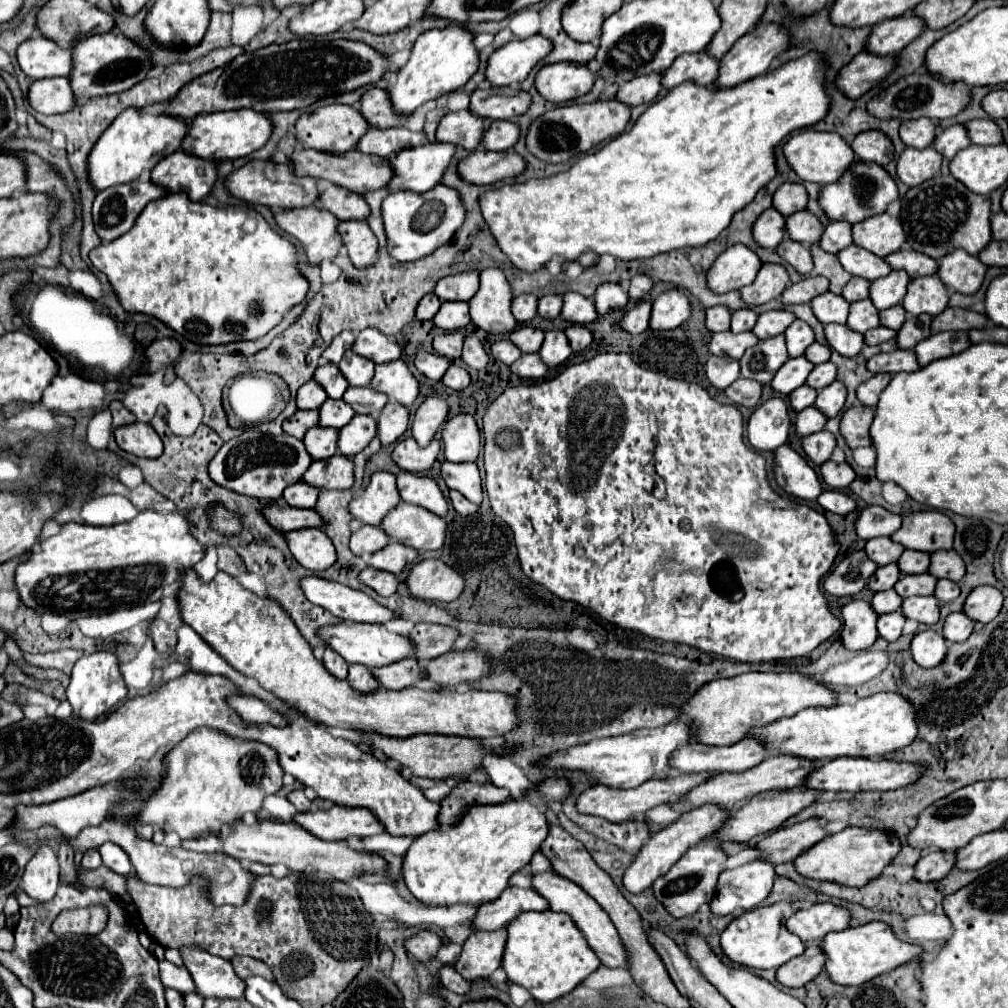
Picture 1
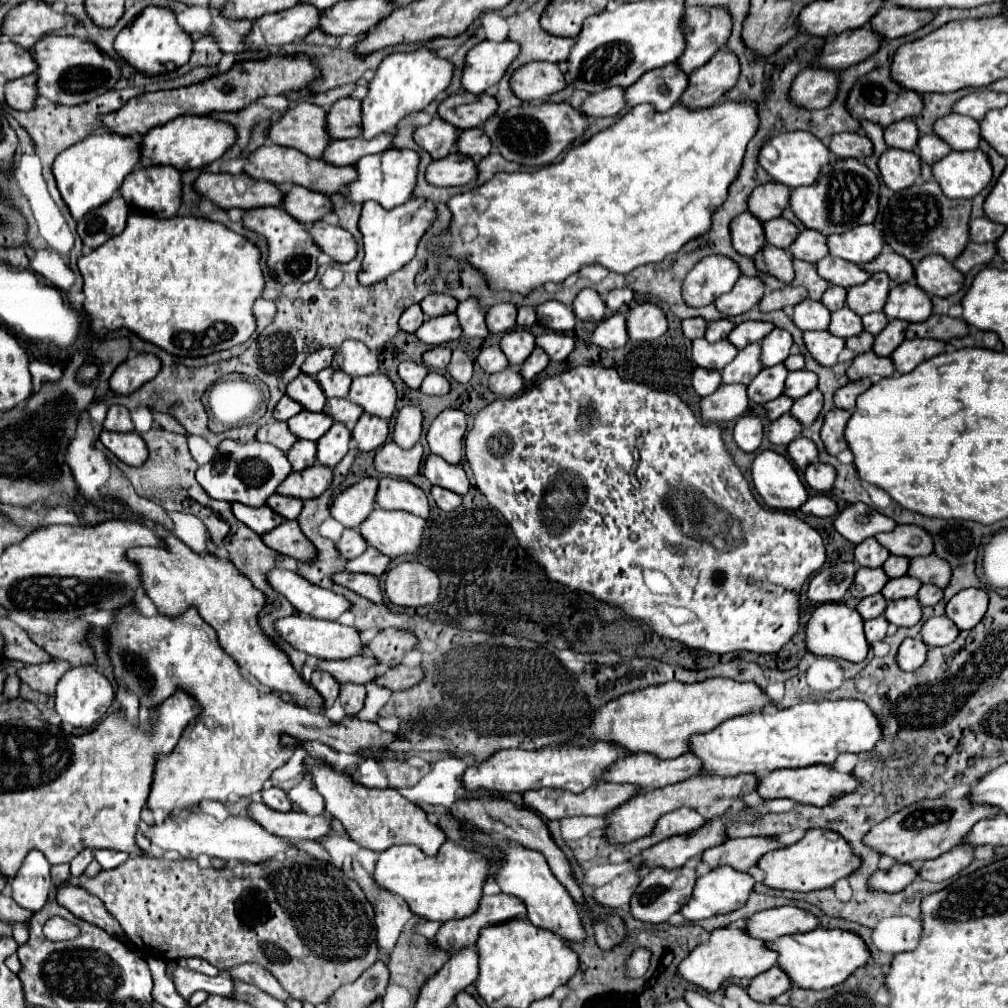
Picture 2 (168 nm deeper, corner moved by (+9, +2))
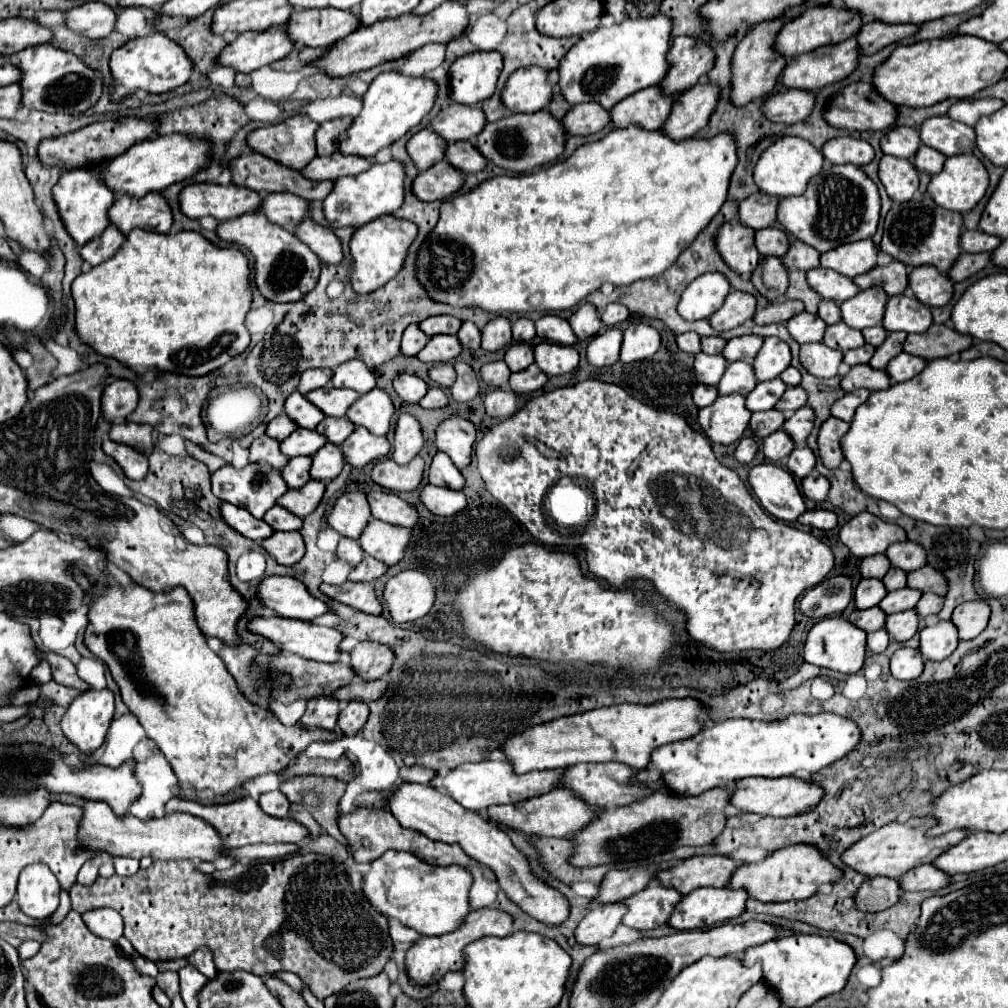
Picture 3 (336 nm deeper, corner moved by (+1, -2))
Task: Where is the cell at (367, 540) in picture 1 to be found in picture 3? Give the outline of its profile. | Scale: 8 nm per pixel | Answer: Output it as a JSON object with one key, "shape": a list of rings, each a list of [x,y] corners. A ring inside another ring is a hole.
{"shape":[[[342,537],[340,543],[338,543],[338,551],[336,551],[336,555],[338,555],[340,559],[348,561],[348,563],[354,567],[354,565],[358,565],[358,563],[364,559],[364,549],[360,547],[358,541]]]}

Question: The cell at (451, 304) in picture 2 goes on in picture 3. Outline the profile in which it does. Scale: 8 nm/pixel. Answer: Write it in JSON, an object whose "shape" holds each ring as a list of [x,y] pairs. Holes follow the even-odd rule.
{"shape":[[[434,315],[434,317],[428,317],[420,323],[420,329],[432,337],[432,335],[438,335],[438,333],[448,333],[448,335],[454,335],[458,333],[462,321],[460,319],[454,319],[450,315]]]}

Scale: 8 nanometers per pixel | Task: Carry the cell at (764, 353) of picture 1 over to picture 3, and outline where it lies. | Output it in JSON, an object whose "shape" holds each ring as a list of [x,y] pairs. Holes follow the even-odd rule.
{"shape":[[[734,361],[726,367],[726,373],[722,375],[718,383],[718,393],[720,395],[730,395],[730,393],[748,395],[754,387],[756,387],[756,375],[752,371],[752,363]]]}

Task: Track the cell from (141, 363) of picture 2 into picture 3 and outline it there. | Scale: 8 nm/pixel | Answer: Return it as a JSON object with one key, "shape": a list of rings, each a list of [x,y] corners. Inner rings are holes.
{"shape":[[[116,379],[104,389],[102,395],[102,415],[106,421],[126,419],[136,409],[138,403],[138,389],[128,379]]]}

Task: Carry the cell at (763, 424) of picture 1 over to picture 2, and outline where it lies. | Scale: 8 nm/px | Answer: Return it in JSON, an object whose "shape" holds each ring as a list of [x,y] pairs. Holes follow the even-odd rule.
{"shape":[[[744,415],[736,421],[736,427],[734,427],[734,441],[738,443],[738,447],[742,451],[756,451],[762,443],[762,423],[756,415]]]}

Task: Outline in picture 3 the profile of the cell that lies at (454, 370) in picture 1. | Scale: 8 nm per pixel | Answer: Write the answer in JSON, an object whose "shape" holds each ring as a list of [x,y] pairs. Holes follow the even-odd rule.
{"shape":[[[430,387],[428,393],[424,395],[424,399],[420,401],[420,405],[426,407],[426,409],[444,407],[444,405],[448,405],[448,395],[446,395],[446,391],[440,389],[440,387]]]}

